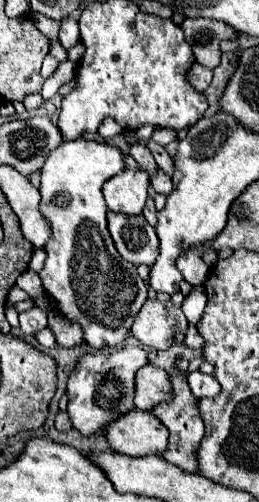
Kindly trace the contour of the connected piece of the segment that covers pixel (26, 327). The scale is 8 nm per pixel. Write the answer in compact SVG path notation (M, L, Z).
M38 306L19 314L20 329L24 334L34 335L48 326L48 314Z

